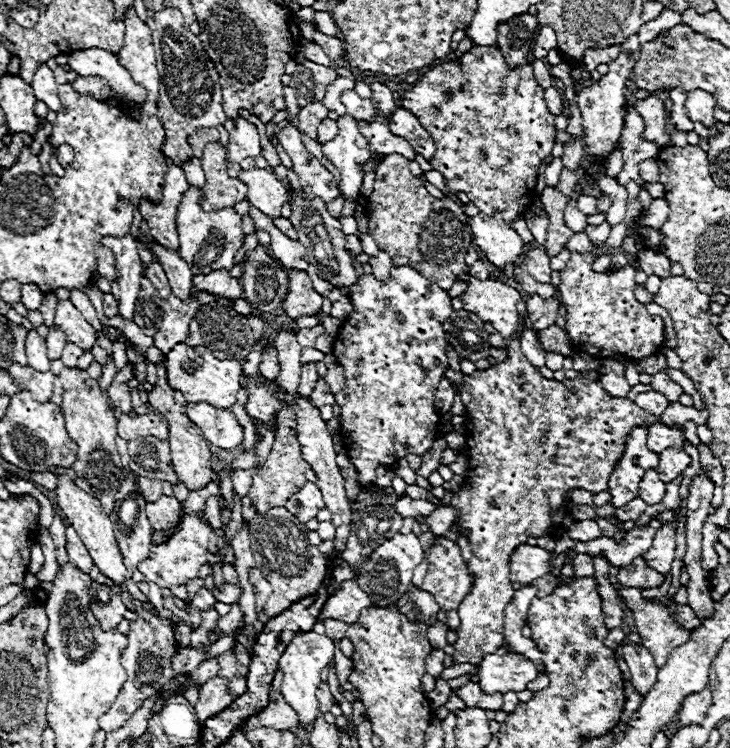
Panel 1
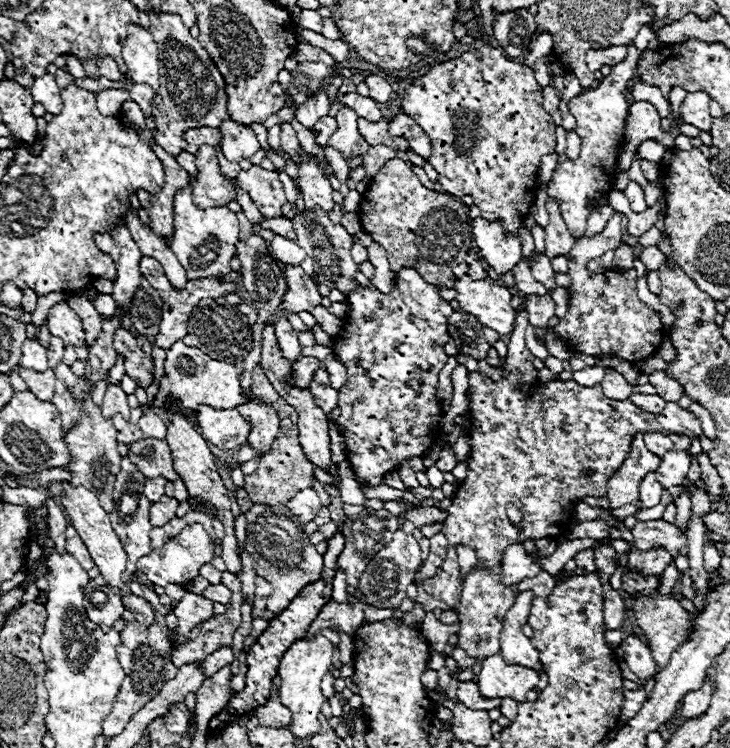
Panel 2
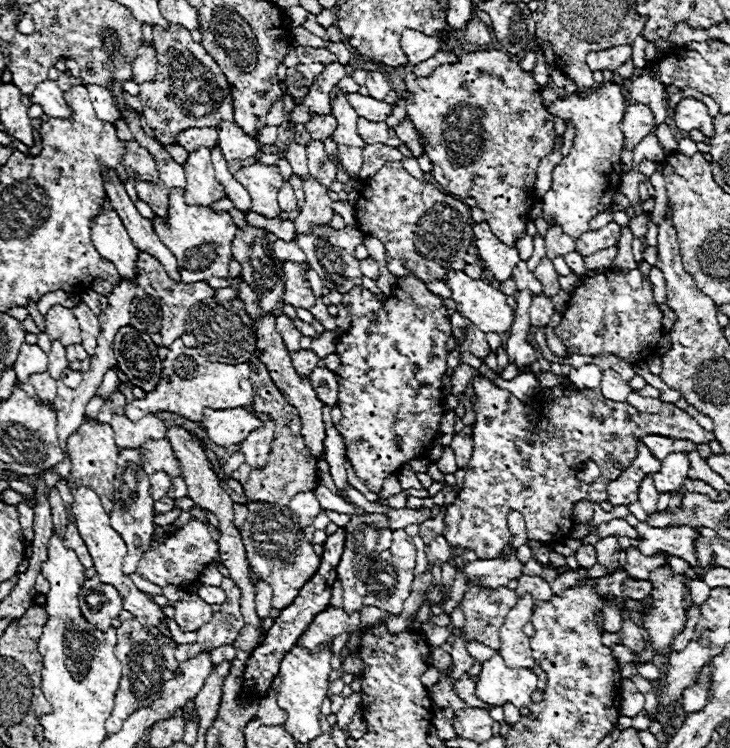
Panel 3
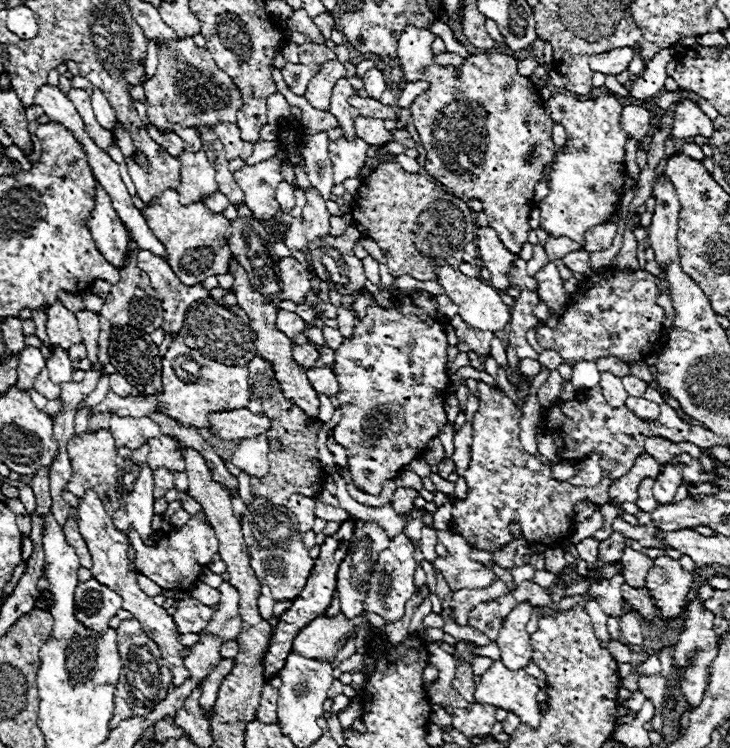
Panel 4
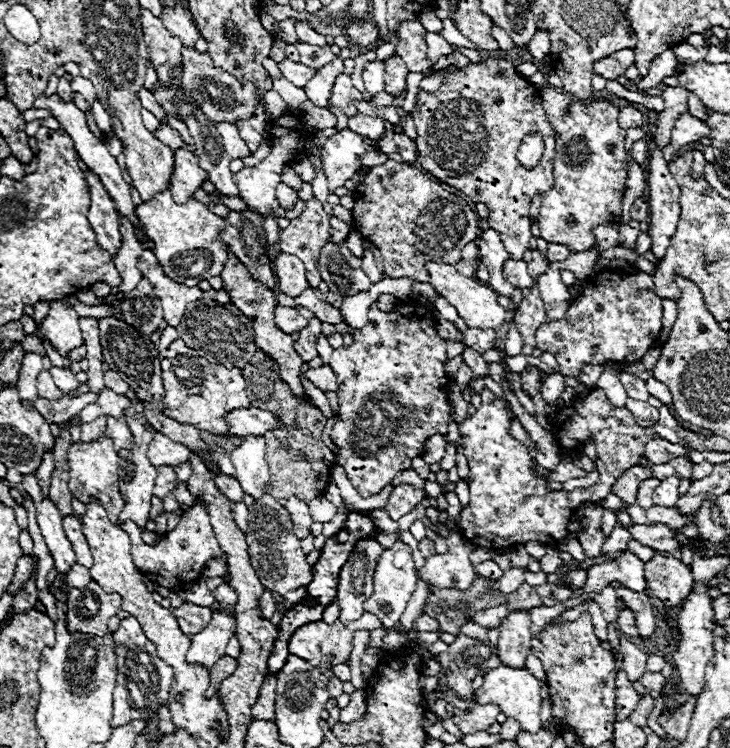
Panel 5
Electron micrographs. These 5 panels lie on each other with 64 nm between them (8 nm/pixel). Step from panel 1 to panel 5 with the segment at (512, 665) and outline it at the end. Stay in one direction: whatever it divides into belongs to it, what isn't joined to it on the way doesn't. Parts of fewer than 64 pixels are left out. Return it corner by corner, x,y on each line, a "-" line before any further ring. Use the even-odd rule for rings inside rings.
498,666
488,670
484,684
476,690
476,702
496,702
508,718
516,718
520,726
528,732
540,730
540,682
526,670
512,670
508,666

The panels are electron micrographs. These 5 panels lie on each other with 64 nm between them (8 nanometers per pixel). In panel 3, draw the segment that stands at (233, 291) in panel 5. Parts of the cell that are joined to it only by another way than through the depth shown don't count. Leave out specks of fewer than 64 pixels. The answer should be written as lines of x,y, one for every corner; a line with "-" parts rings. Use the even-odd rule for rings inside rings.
240,282
240,296
238,296
244,304
246,304
246,310
252,318
252,326
256,328
256,336
258,336
258,360
268,366
270,370
270,376
272,376
272,382
276,384
276,388
280,390
280,394
284,396
284,400
292,406
296,406
298,414
300,414
300,422
302,422
302,438
310,450
310,454
314,458
324,458
324,440
326,440
326,428
324,428
324,420
322,420
322,402
318,400
316,392
312,390
310,386
310,380
308,378
300,378
292,366
292,360
290,360
290,354
286,352
286,346
282,342
282,336
276,332
276,316
274,314
266,314
262,320
258,320
258,314
260,314
260,308
258,308
258,298
256,294
248,288
246,282

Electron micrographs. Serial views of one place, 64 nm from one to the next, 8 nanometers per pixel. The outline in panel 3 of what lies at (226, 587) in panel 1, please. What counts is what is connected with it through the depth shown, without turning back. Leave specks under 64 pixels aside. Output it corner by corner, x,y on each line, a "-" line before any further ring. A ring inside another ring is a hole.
202,586
198,588
200,598
204,598
204,602
208,604
224,604
226,602
226,592
220,586

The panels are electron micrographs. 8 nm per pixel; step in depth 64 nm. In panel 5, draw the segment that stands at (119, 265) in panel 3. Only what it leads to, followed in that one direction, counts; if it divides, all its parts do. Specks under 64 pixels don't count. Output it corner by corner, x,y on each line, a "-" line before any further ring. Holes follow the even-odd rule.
84,162
80,166
86,170
86,178
90,184
90,212
88,212
88,222
96,234
96,240
102,250
106,250
112,258
120,250
120,224
118,224
118,212
114,208
114,202
102,182
98,180
96,174
92,174

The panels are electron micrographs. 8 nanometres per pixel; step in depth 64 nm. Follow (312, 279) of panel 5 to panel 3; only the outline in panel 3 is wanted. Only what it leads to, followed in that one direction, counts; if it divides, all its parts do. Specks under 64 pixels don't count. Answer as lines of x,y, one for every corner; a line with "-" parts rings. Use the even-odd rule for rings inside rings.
308,176
306,180
302,180
302,188
306,192
306,204
300,212
300,216
294,220
296,234
310,232
310,228
318,226
318,224
328,224
334,214
332,200
328,196
326,186
322,186
312,176

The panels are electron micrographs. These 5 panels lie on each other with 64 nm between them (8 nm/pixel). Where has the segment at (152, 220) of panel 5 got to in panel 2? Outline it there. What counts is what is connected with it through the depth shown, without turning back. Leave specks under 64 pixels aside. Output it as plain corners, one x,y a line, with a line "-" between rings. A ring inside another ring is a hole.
184,188
176,192
174,198
174,236
166,240
168,248
180,258
180,264
188,270
188,278
212,278
218,274
228,274
230,258
236,254
236,242
240,240
240,224
232,210
226,206
222,208
208,208
200,210
192,202
192,188

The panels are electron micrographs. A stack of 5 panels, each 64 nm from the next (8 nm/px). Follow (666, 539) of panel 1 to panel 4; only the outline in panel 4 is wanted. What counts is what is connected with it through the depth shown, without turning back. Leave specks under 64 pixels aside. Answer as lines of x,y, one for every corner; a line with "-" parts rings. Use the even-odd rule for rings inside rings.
632,548
624,550
624,556
622,556
620,562
624,566
620,574
624,576
626,584
630,584
630,586
644,586
646,584
646,574
654,566
652,558
648,558
642,552
636,552

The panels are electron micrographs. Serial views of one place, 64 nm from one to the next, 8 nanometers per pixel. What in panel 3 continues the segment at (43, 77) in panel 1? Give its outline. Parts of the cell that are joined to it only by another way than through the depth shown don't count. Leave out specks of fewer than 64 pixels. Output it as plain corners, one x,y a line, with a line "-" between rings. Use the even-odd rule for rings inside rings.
44,80
36,86
36,90
32,92
32,102
42,102
46,106
46,112
50,118
54,118
54,114
58,112
58,116
62,114
62,118
70,116
70,108
60,92
60,88
56,80

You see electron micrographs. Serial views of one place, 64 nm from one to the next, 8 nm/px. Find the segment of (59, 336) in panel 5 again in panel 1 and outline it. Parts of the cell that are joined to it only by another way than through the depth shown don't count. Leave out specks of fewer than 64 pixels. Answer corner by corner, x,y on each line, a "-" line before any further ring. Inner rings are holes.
60,300
56,308
56,318
54,324
64,326
68,342
80,346
82,350
90,352
100,338
100,334
82,318
82,314
72,306
70,300

